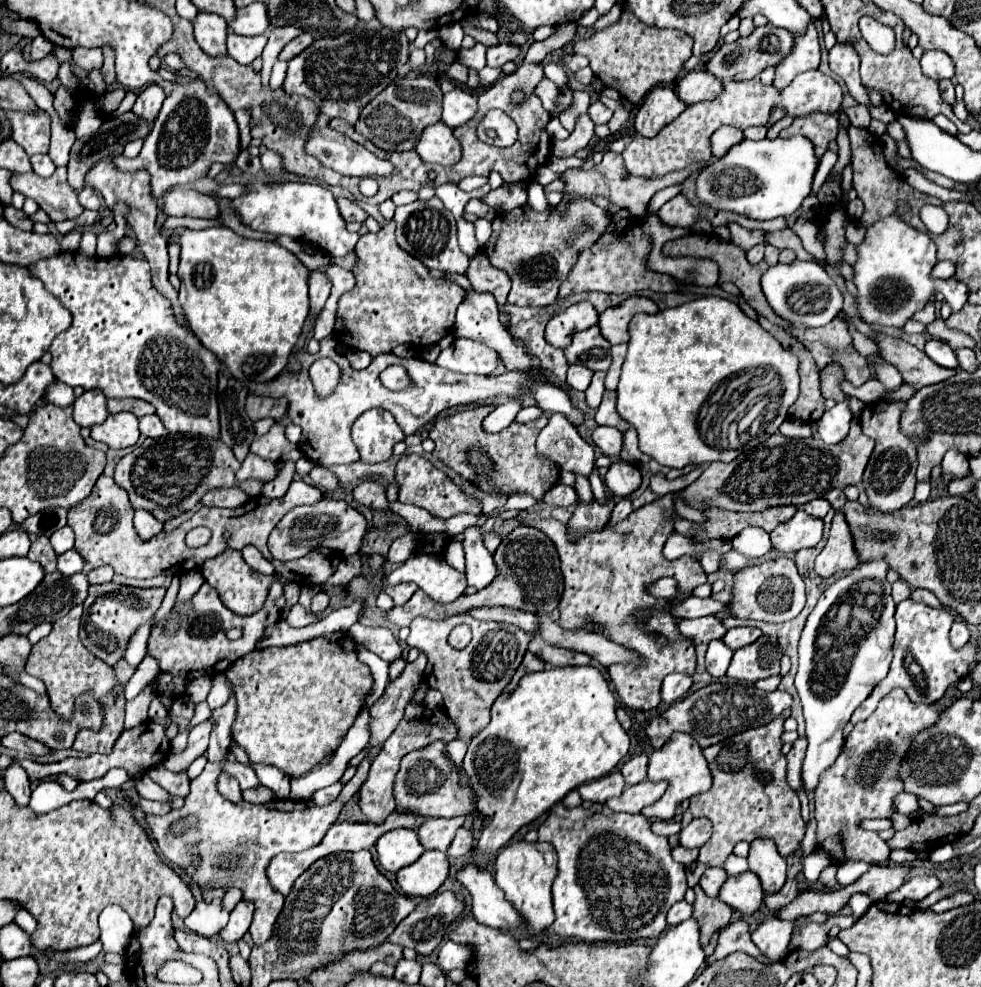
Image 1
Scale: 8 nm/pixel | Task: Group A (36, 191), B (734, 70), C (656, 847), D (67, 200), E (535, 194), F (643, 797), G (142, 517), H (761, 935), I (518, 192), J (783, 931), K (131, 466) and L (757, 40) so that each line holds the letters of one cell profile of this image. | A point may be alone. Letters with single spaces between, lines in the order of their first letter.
A D
B L
C
E
F
G
H J
I
K

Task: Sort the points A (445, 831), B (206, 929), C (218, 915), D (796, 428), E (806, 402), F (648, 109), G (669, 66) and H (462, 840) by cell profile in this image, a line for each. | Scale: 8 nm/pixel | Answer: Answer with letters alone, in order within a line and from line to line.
A
B C
D
E
F
G
H

